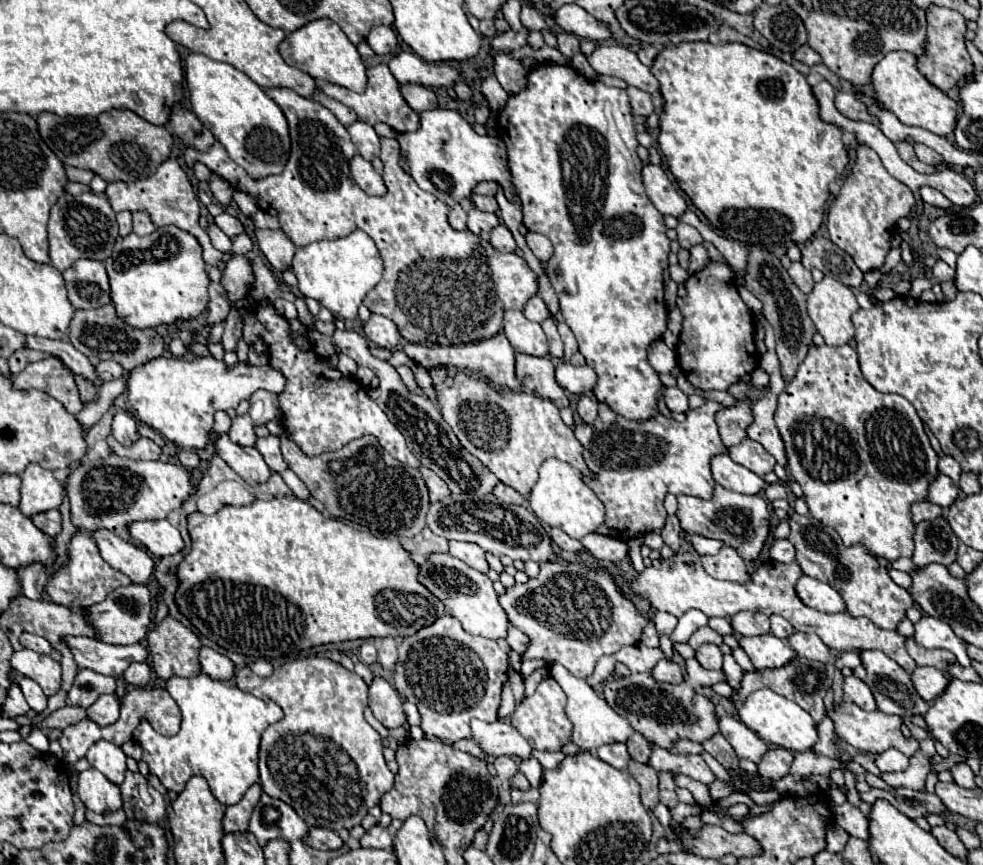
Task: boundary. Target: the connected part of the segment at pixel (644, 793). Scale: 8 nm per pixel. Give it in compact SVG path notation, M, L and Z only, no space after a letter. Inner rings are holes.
M629 760L629 774L641 784L641 802L647 810L659 804L659 774L637 760Z

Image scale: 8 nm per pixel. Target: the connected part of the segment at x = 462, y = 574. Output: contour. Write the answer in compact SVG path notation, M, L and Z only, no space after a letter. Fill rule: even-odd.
M431 554L429 560L421 566L419 582L427 586L437 598L441 598L441 602L445 602L447 612L463 624L465 632L491 640L507 636L507 628L511 622L507 618L507 612L499 604L499 596L493 590L493 582L485 574L477 574L477 570L465 566L465 562L449 554Z

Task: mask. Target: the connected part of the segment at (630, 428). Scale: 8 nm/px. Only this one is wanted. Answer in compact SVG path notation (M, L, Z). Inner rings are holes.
M705 402L705 406L689 410L683 422L663 416L659 410L655 416L635 422L615 414L609 406L599 404L599 414L591 424L575 424L573 432L575 438L583 446L583 458L591 472L591 476L583 476L583 482L597 494L597 498L605 506L605 522L597 528L599 534L617 538L617 540L631 540L641 534L661 530L663 528L663 498L665 494L687 494L699 498L713 496L713 478L711 478L711 458L725 452L725 444L721 442L719 428L715 424L715 414L723 410L719 402Z

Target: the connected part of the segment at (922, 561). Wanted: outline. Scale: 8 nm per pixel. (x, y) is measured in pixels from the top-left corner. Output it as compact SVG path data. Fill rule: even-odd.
M945 518L923 520L917 524L913 562L917 566L927 566L933 562L949 566L951 562L955 562L957 546L959 540Z

